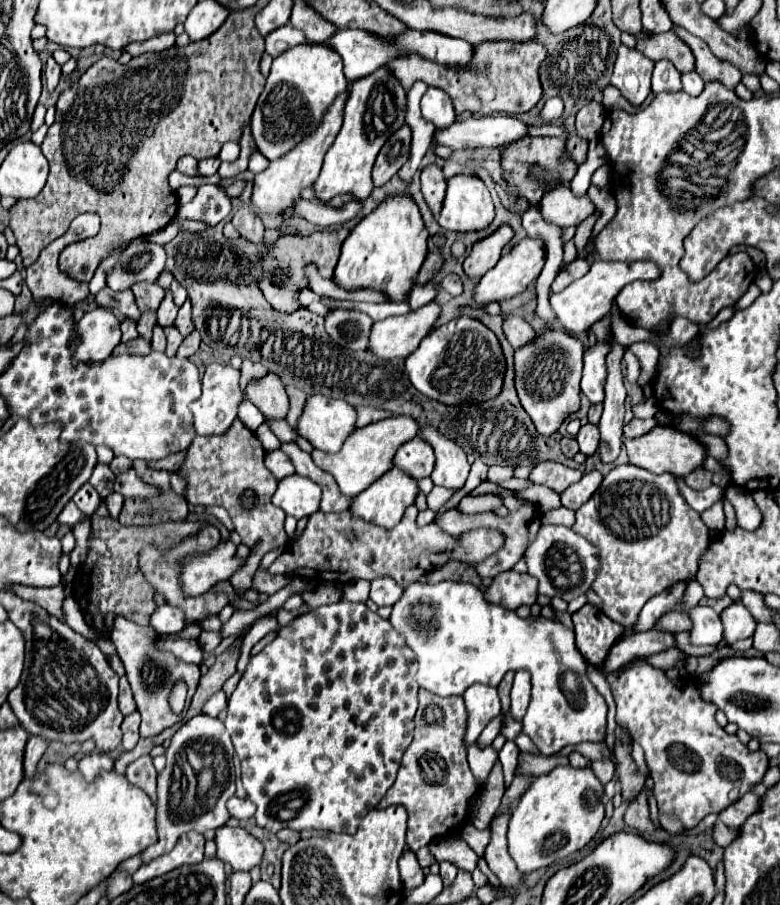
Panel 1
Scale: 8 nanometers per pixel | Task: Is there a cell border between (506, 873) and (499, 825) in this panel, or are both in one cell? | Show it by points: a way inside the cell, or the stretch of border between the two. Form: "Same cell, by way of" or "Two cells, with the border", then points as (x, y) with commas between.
Same cell, by way of (499, 849)

